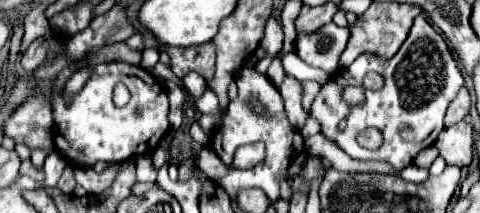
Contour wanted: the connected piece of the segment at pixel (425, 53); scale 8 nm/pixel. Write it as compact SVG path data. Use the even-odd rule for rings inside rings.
M418 16L406 42L390 60L382 60L374 54L362 54L348 68L342 68L336 76L332 76L314 100L310 116L320 122L322 134L336 140L346 154L352 154L352 158L388 162L396 172L400 172L412 164L420 150L436 142L438 134L444 130L446 108L462 86L464 76L442 34L426 20L426 16ZM368 72L380 74L384 78L384 86L380 90L364 90L362 104L346 104L342 100L342 90L346 86L362 86ZM342 120L346 120L344 130L340 130ZM366 128L378 128L382 132L384 142L380 148L366 150L358 144L356 136Z

